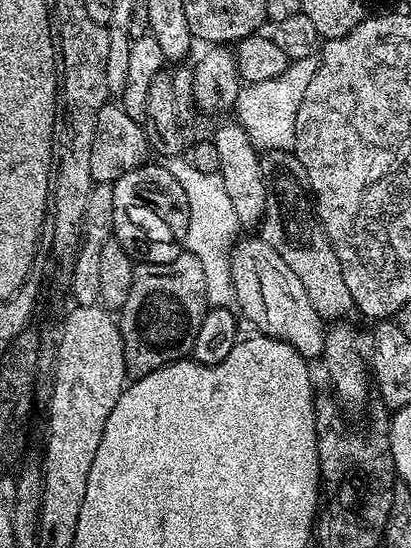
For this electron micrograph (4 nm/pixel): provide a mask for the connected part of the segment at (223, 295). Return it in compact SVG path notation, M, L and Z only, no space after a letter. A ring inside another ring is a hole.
M192 170L190 174L188 179L182 180L189 205L185 251L186 254L197 257L197 261L201 261L201 269L205 269L208 304L211 307L231 307L235 302L231 276L231 248L241 231L237 213L233 213L233 205L225 193L225 181L220 175L206 175L196 170Z

